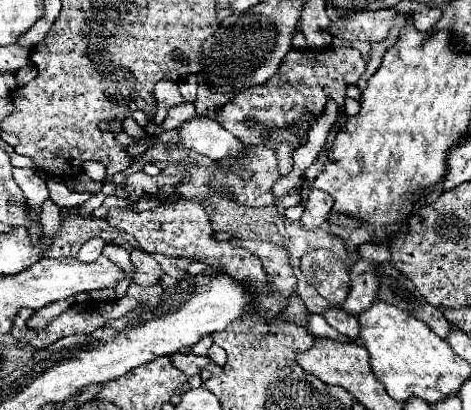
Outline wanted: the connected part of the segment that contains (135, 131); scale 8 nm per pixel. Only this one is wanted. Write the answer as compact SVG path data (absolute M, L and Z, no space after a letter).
M124 119L124 121L122 121L122 127L124 127L124 131L126 131L130 137L134 137L134 139L144 139L144 137L146 137L144 129L142 129L134 119Z

